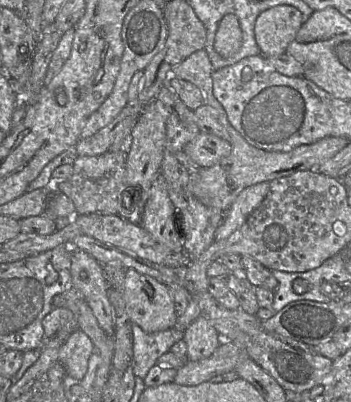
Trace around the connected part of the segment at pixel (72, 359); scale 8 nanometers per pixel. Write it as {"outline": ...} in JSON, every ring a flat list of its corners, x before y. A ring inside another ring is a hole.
{"outline":[[78,329,60,347,58,362,65,368,66,375,80,380,87,373,89,358,93,351,91,339]]}

